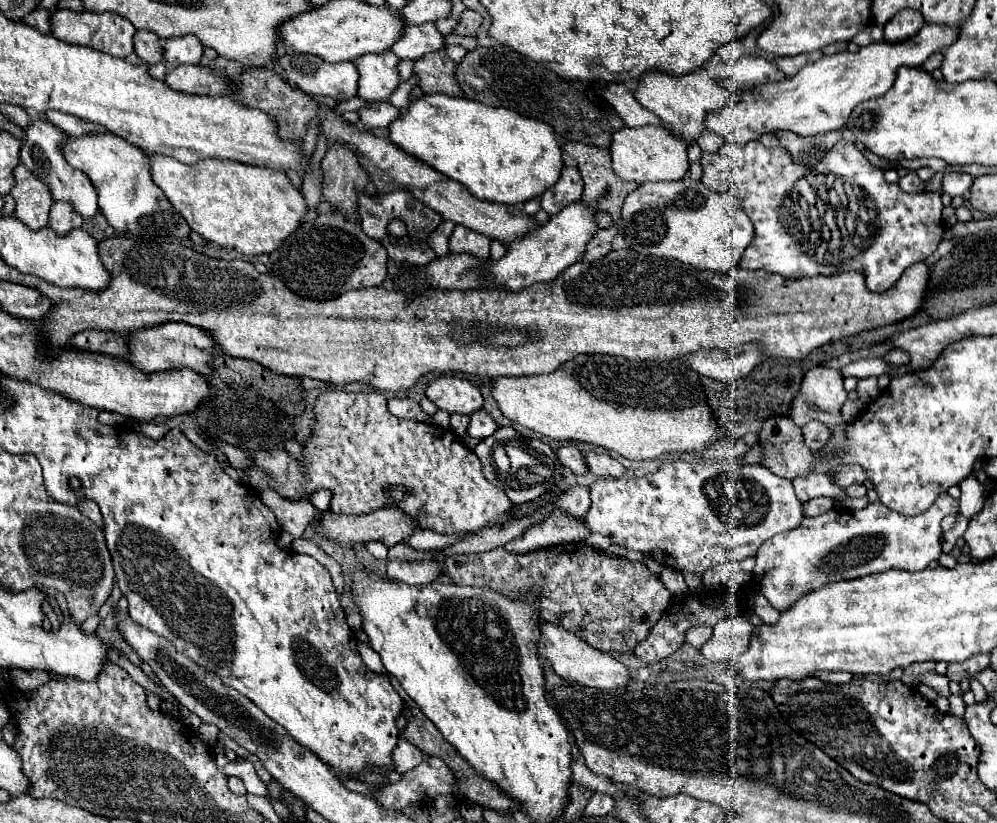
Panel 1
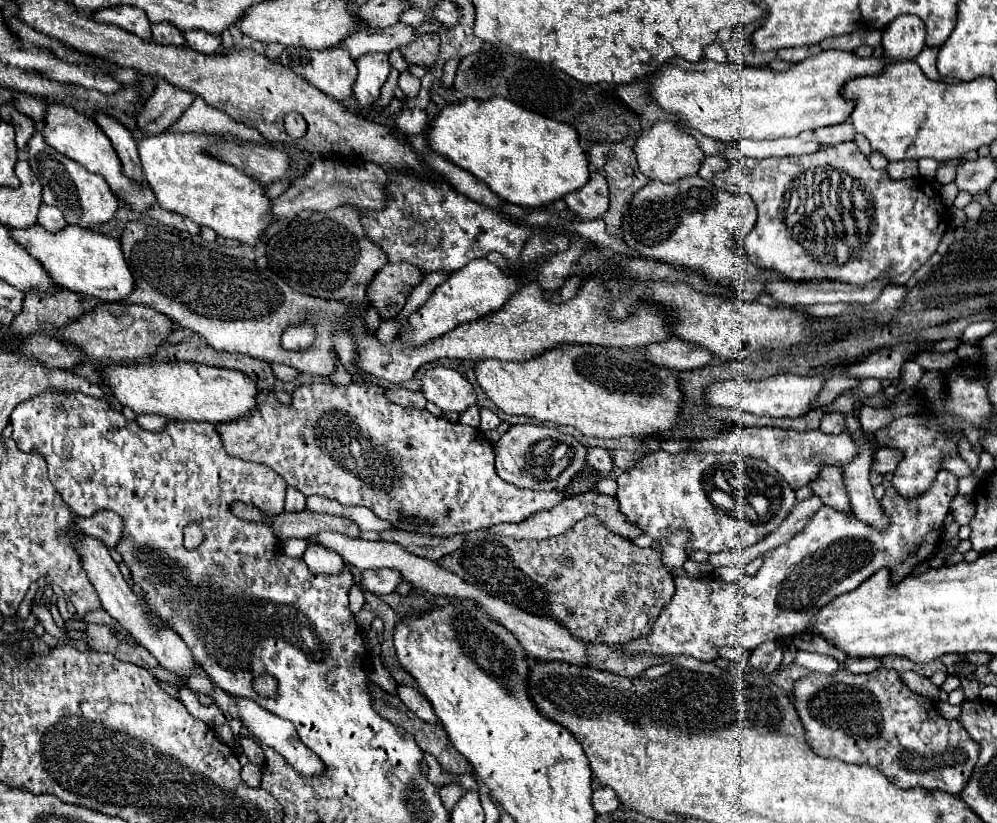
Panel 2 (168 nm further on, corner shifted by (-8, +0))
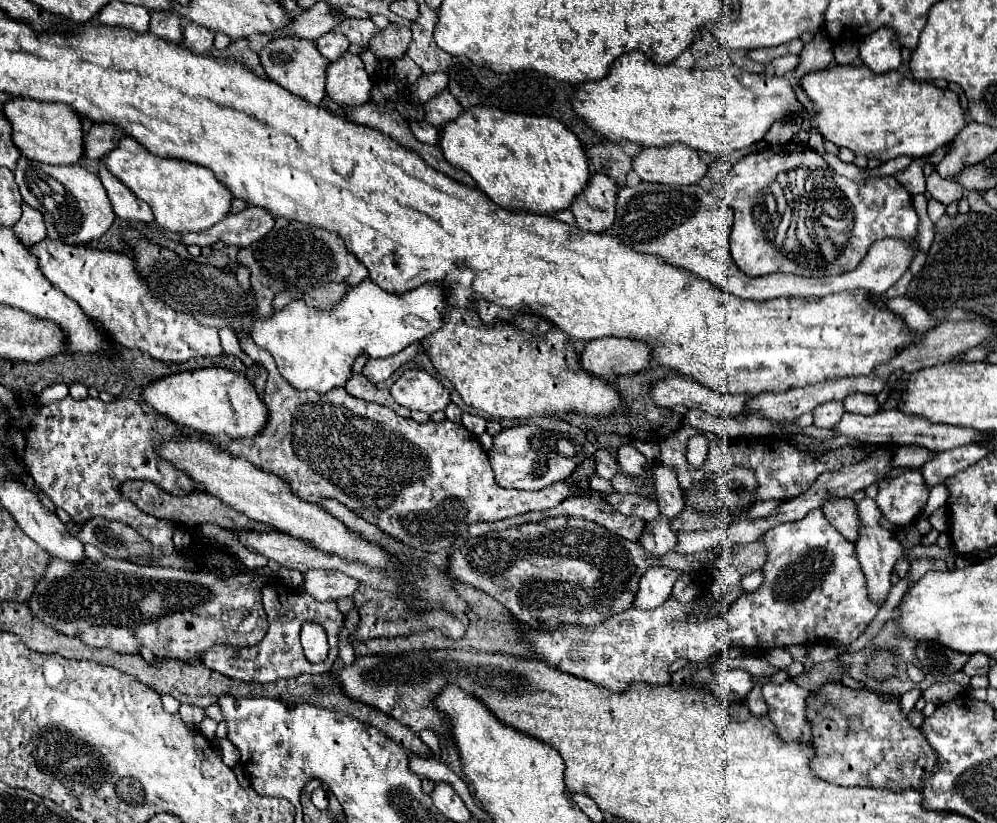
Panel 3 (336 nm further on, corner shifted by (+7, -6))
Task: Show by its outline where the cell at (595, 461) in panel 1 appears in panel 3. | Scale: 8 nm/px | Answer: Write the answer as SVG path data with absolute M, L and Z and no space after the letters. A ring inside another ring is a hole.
M621 446L617 450L617 464L619 464L619 472L625 476L643 474L647 470L647 462L635 446Z

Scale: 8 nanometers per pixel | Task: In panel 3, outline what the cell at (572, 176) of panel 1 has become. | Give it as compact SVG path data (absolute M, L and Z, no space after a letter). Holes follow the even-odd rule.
M595 174L587 188L575 196L569 210L581 230L603 232L613 224L615 218L615 182L605 174Z

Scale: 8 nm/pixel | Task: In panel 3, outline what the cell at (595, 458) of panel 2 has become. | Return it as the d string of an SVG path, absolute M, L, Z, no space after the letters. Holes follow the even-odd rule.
M597 450L597 452L593 454L593 458L595 458L595 472L597 472L601 478L605 478L605 480L613 478L613 474L617 472L615 456L609 454L607 450Z

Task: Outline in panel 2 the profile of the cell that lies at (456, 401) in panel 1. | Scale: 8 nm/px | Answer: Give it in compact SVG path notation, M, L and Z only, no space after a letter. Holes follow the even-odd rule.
M436 366L422 376L422 394L442 412L464 412L476 404L472 384L452 368Z

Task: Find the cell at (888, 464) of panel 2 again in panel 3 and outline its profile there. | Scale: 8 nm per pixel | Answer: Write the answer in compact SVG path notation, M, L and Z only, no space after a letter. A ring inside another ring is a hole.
M897 446L893 450L893 456L891 456L891 464L893 468L921 468L927 458L929 458L929 450L925 448L919 448L919 446Z

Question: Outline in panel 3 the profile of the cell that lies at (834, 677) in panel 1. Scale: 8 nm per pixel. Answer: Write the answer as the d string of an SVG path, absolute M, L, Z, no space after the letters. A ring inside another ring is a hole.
M783 648L769 650L769 652L765 654L765 658L767 658L767 662L769 662L773 668L777 668L777 670L787 670L787 668L793 664L793 656L791 656L787 650L783 650Z

